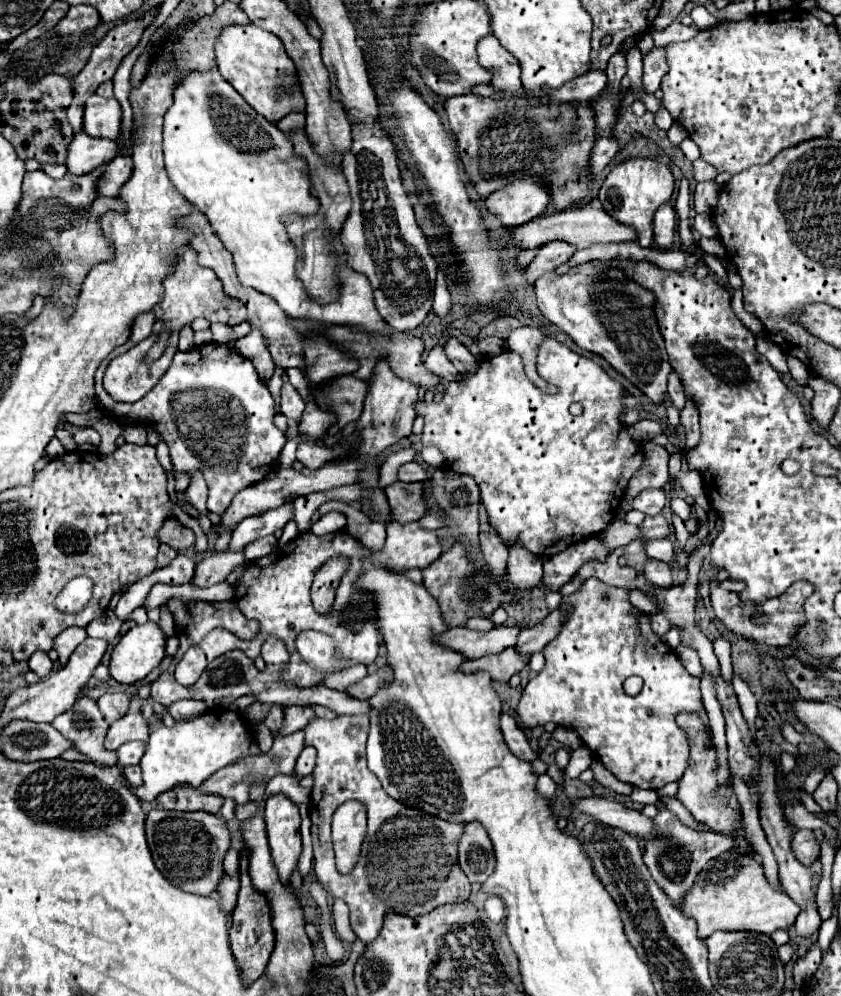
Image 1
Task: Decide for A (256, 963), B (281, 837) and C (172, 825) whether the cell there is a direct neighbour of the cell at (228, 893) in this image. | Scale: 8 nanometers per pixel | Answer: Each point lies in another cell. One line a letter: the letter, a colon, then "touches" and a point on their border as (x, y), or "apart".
A: touches (238, 893)
B: apart
C: touches (219, 881)

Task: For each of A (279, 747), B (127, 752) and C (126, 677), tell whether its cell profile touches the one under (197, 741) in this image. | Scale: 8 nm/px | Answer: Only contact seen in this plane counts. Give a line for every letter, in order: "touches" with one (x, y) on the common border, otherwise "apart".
A: touches (226, 766)
B: touches (144, 752)
C: apart

